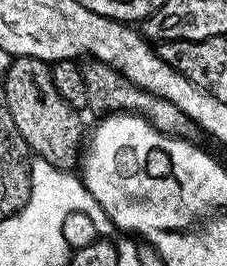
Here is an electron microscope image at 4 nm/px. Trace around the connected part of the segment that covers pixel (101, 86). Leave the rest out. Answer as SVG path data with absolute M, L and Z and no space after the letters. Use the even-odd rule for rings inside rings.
M94 60L82 63L85 76L85 90L87 92L87 106L96 110L96 115L102 116L108 112L122 112L125 114L140 114L145 121L153 124L157 132L168 134L174 138L184 138L186 142L195 142L200 137L199 126L189 115L181 112L177 104L165 100L165 96L157 96L129 80L120 70ZM198 136L198 137L197 137Z

